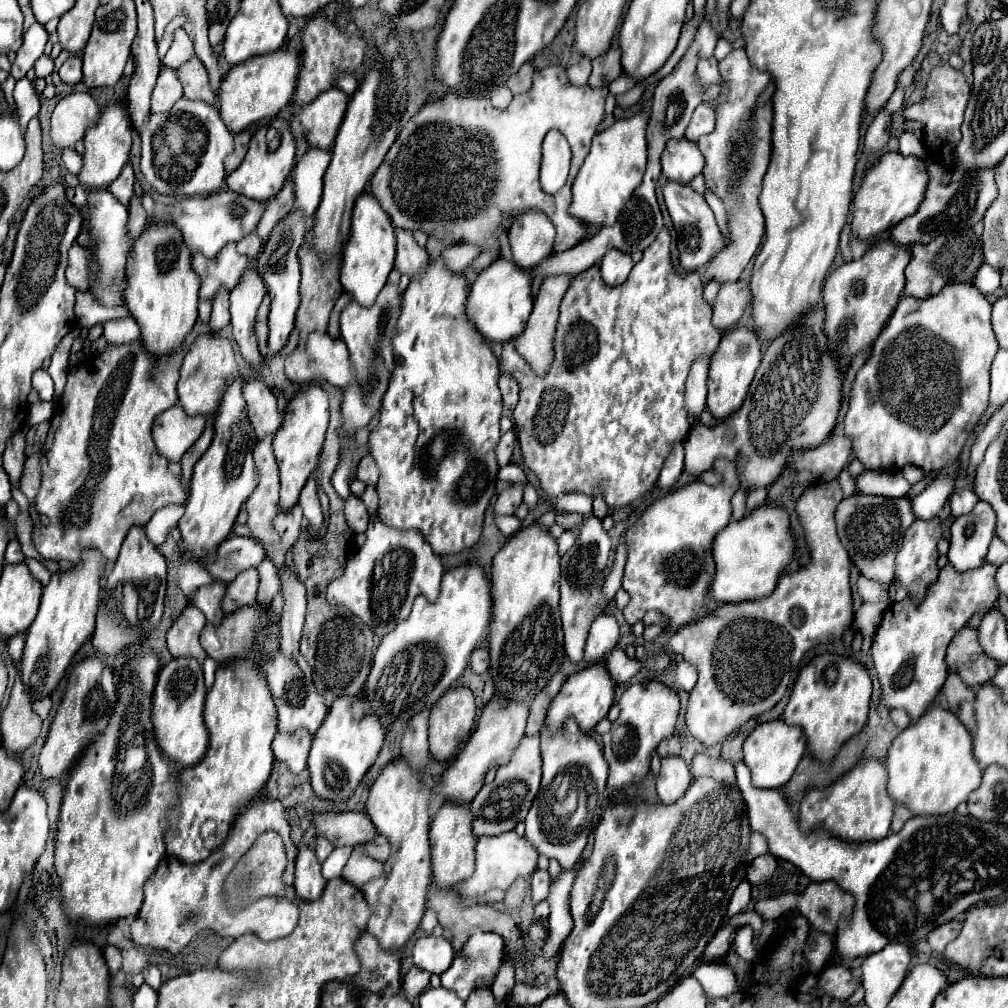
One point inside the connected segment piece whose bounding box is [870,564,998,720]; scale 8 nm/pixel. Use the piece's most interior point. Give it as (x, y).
(908, 649)

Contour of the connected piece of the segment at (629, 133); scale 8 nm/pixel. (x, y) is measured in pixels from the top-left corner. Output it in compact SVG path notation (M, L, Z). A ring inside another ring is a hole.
M644 110L630 118L618 118L608 130L594 136L590 154L586 156L574 184L572 184L572 206L574 218L590 226L614 224L622 206L630 200L632 192L640 186L646 168L646 128L648 114Z

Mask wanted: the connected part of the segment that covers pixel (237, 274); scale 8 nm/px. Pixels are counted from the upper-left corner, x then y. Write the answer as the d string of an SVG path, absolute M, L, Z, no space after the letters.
M236 244L224 246L216 258L206 258L196 252L192 256L192 268L200 278L200 298L212 300L218 288L236 288L246 266L248 258L236 252Z

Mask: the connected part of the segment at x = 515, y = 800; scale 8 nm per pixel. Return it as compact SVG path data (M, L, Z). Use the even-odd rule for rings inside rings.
M524 736L512 760L506 766L500 766L492 784L484 784L476 798L470 804L474 814L472 830L476 836L500 836L508 830L514 830L518 822L522 822L530 810L530 804L538 792L542 774L542 758L540 758L540 736Z

